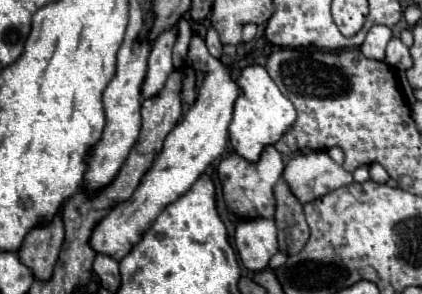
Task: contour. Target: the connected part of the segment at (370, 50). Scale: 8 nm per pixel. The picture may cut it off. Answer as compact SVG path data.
M372 25L370 33L366 35L366 41L360 45L360 51L368 59L384 59L386 45L392 37L392 29L384 25Z

